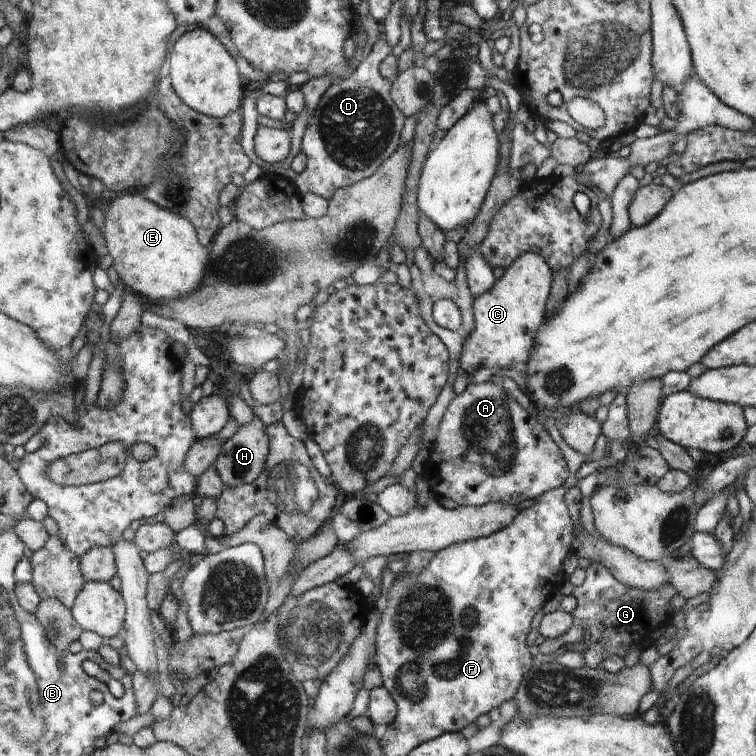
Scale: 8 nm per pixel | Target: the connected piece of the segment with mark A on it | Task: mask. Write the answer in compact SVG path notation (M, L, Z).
M493 381L468 382L464 392L450 402L436 439L428 449L429 458L422 475L418 476L418 482L428 485L436 496L452 498L459 505L479 507L493 502L518 505L530 498L538 498L546 491L562 487L570 476L560 448L542 428L542 424L528 416L526 410L504 392L502 384Z

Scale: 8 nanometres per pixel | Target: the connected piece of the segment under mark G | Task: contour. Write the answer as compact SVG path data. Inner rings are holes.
M592 563L585 570L585 579L572 592L576 598L574 626L584 628L583 641L587 648L581 654L585 666L602 669L603 663L613 656L625 659L631 648L644 650L654 643L650 635L655 629L671 623L674 611L670 600L677 590L670 583L659 589L645 591L622 584L605 566Z

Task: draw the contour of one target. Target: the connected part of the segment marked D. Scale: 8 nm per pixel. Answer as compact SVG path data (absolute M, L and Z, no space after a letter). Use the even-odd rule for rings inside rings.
M382 31L368 56L359 56L354 74L333 82L320 97L311 114L301 151L307 156L306 168L294 184L303 193L312 193L329 201L336 190L368 178L397 151L405 116L394 104L392 80L380 73L380 63L391 53Z

